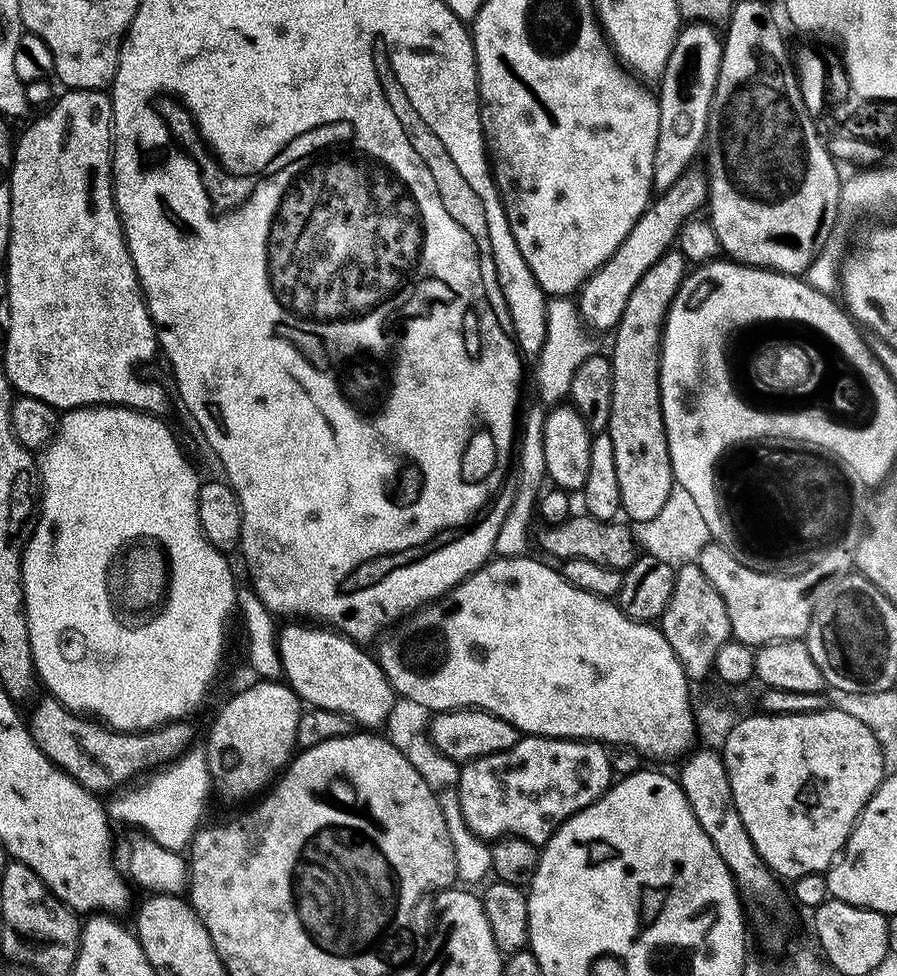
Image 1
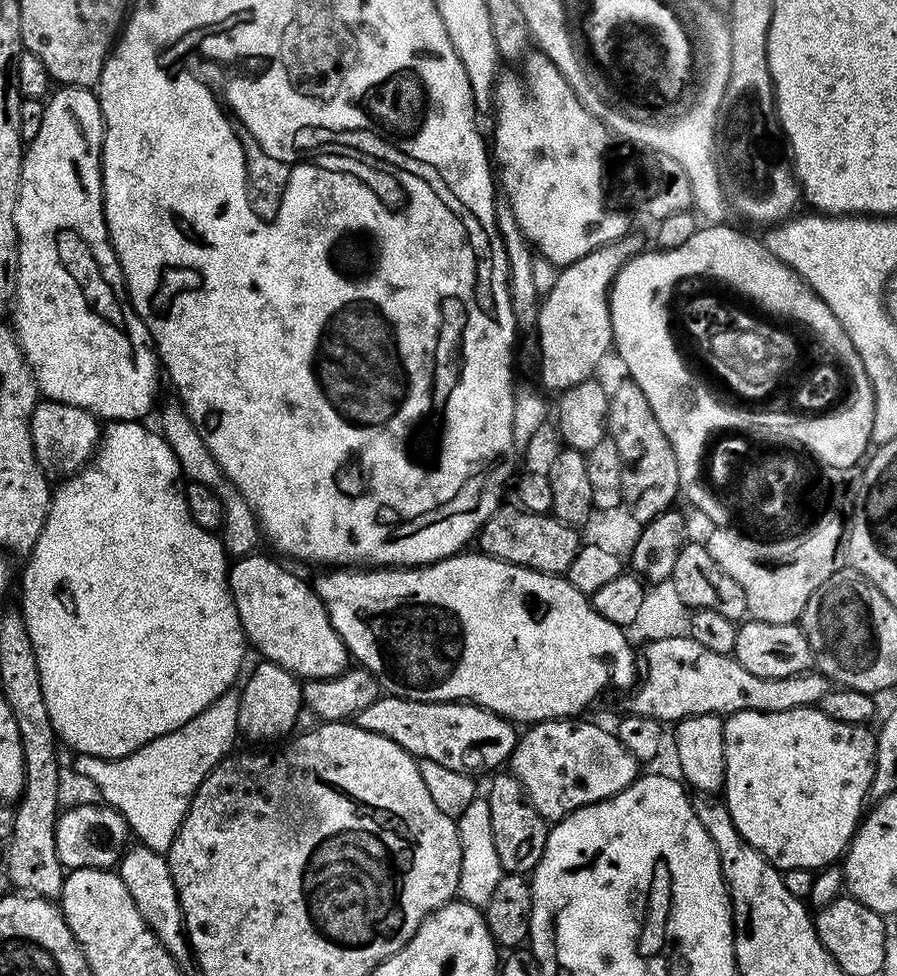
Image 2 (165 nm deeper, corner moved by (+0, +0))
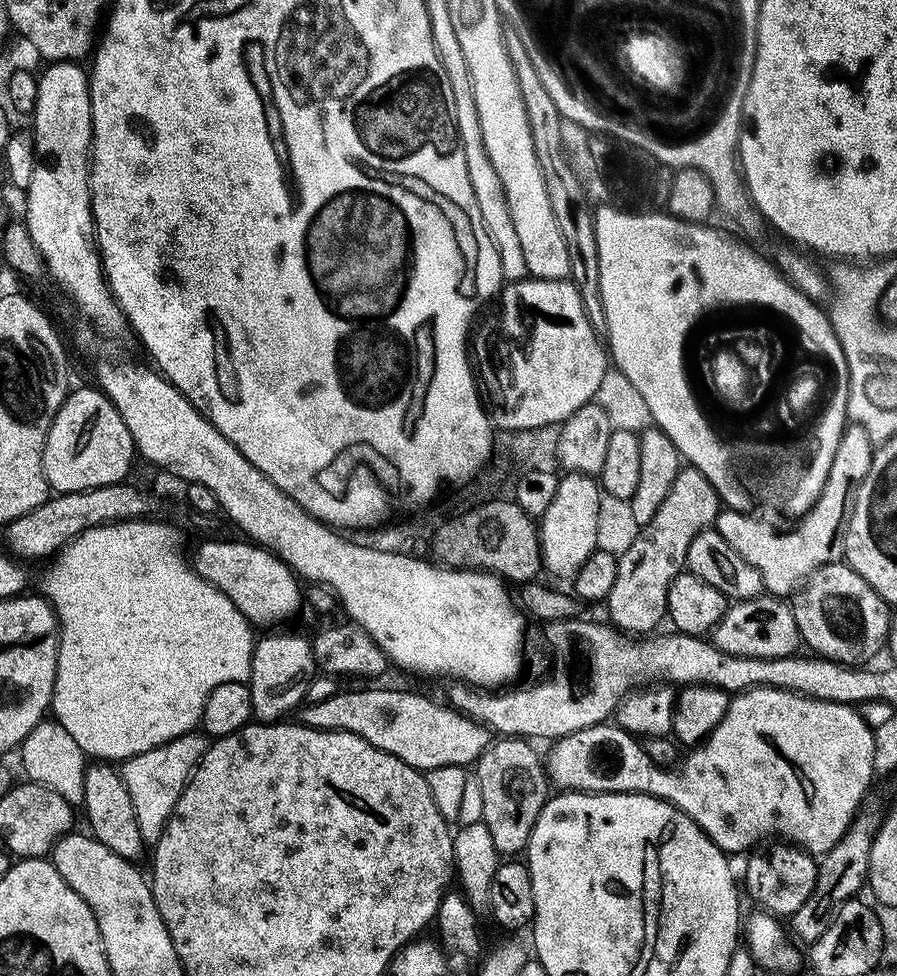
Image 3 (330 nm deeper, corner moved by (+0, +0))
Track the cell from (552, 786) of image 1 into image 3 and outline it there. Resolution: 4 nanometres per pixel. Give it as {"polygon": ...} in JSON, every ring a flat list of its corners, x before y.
{"polygon":[[750,688,747,692,733,695,729,699,728,709,722,718,722,722,718,722,718,726,708,735,707,740,695,745,689,751,692,753,689,756,687,753,679,761,680,772,676,769,676,766,655,764,650,758,650,754,646,754,643,743,637,737,632,736,629,732,624,732,615,723,605,722,590,726,586,730,578,730,574,734,555,741,551,745,552,753,546,756,546,775,555,787,557,784,557,789,560,790,574,792,641,792,647,796,657,796,660,800,668,801,669,804,687,814,726,854,744,851,744,853,747,853,749,850,755,849,761,842,775,837,772,835,777,832,780,835,777,837,783,838,785,841,791,842,819,858,832,849,834,842,838,842,838,838,842,838,842,834,846,834,853,816,861,811,863,804,860,803,863,802,864,795,867,794,875,773,874,744,873,729,869,728,868,723,860,717,859,711,853,705,815,700,809,696,800,696,797,692,787,692,781,688]]}

